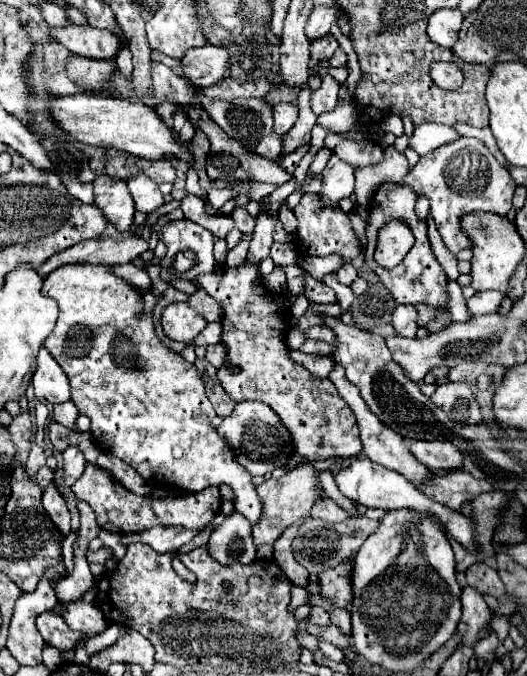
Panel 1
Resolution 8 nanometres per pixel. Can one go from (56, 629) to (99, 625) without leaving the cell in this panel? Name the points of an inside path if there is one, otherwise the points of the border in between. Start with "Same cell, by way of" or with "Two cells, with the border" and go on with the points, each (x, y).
Two cells, with the border (61, 616), (65, 620), (65, 623), (72, 630), (80, 631), (82, 634), (86, 635), (86, 638)

